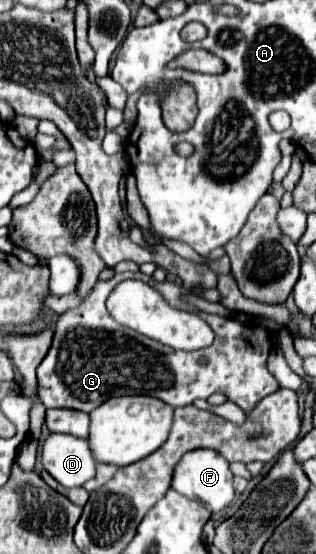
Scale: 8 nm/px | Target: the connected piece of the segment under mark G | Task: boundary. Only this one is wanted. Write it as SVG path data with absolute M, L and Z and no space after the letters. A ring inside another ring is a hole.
M123 272L115 274L107 282L99 280L93 292L85 296L81 306L61 314L55 324L53 344L37 368L37 394L45 408L73 408L81 412L93 412L109 398L137 394L155 396L171 404L173 408L181 408L191 404L195 398L207 400L211 394L221 392L239 408L243 408L245 414L249 414L261 398L281 388L275 376L267 370L269 354L275 348L273 334L261 324L259 328L253 328L253 336L247 338L247 322L201 312L201 318L205 318L205 322L209 322L215 332L213 344L197 352L179 352L157 340L137 334L135 330L121 326L119 322L113 322L113 316L107 312L105 302L113 288L127 278L139 278L147 282L149 286L165 294L165 298L173 302L173 306L201 312L185 300L189 290L183 284L171 280L157 282L153 276L145 276L143 272ZM203 358L207 360L207 364L201 364Z

